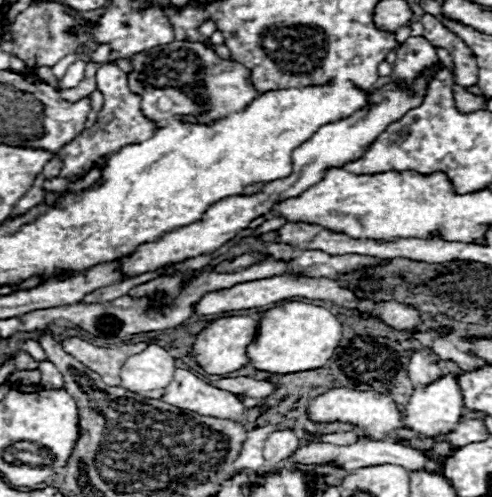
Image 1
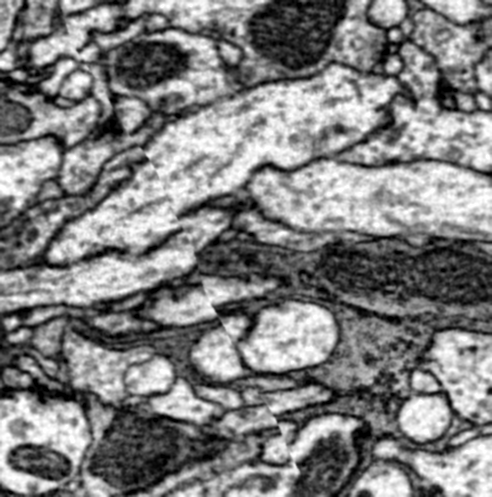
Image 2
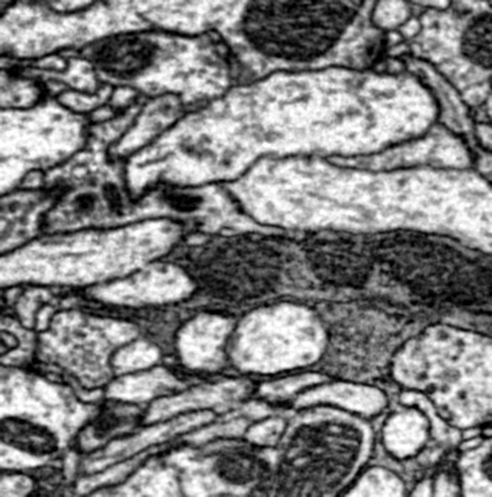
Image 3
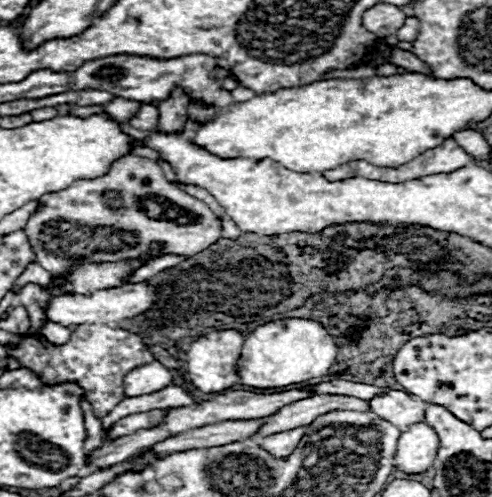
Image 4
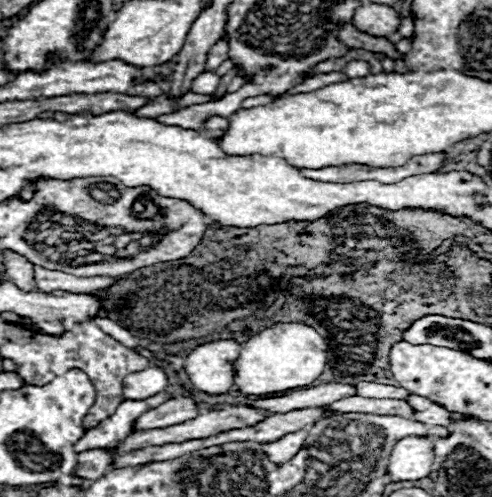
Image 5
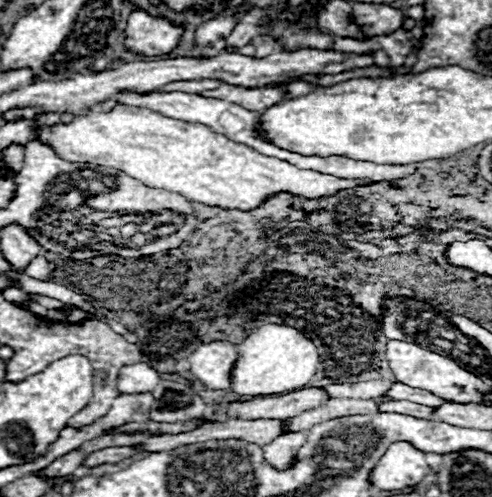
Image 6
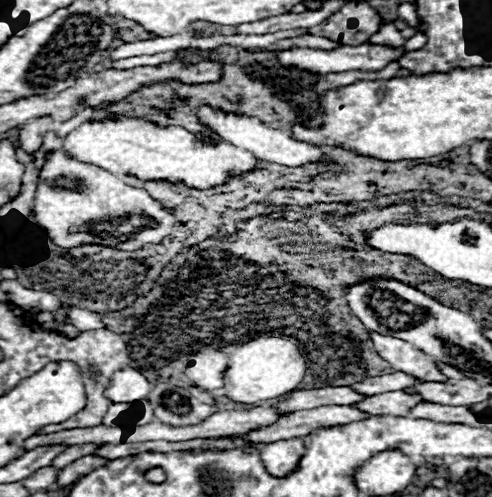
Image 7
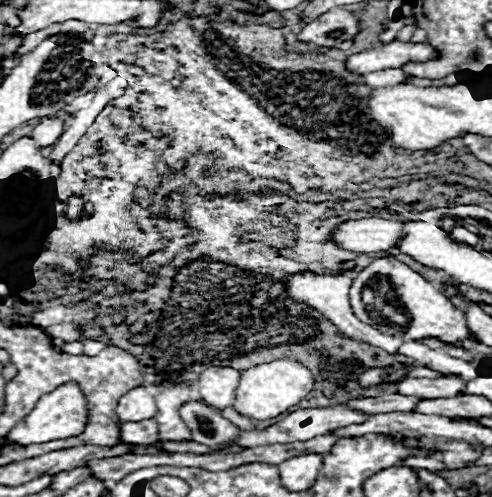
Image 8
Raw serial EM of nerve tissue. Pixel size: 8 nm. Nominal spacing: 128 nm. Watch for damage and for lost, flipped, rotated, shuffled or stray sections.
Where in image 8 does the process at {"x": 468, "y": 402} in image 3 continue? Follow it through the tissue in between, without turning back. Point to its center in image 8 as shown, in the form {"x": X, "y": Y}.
{"x": 327, "y": 293}

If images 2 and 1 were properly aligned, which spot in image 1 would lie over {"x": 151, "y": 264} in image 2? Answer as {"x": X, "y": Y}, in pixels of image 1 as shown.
{"x": 148, "y": 259}

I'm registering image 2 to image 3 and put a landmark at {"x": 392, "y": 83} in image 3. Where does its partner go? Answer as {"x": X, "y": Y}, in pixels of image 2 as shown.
{"x": 390, "y": 82}

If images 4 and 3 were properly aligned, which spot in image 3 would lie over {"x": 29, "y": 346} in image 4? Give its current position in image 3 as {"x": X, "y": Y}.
{"x": 17, "y": 326}

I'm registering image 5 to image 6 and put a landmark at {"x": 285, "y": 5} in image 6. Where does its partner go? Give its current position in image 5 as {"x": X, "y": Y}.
{"x": 274, "y": 10}

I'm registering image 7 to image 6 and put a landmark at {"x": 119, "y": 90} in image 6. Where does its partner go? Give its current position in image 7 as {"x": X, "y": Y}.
{"x": 110, "y": 91}

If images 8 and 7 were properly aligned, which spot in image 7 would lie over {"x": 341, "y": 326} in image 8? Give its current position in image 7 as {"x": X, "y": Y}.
{"x": 328, "y": 319}

